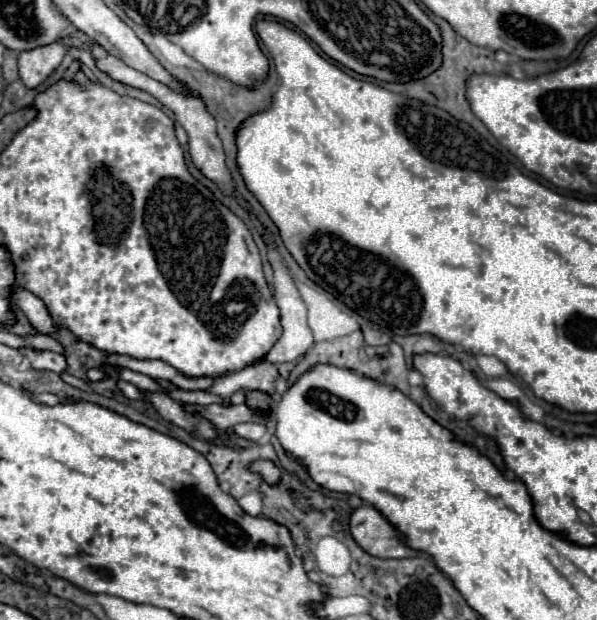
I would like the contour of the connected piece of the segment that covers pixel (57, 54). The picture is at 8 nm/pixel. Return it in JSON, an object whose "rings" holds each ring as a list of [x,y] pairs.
{"rings":[[[55,41],[43,47],[35,47],[19,53],[19,75],[27,87],[37,87],[43,83],[63,61],[65,47]]]}

